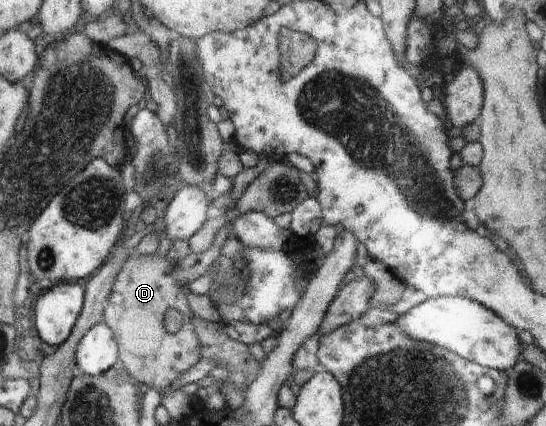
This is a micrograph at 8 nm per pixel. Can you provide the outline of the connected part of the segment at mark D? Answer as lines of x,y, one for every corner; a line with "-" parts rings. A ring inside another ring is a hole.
132,251
123,261
113,282
103,319
116,335
118,357
129,377
135,383
143,383
158,392
165,392
180,375
202,358
202,347
194,334
187,296
183,292
183,285
174,278
173,259
173,256
-
170,307
183,315
183,326
175,334
167,332
163,324
165,312

